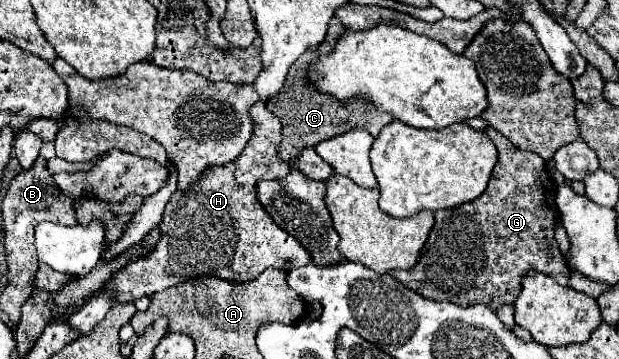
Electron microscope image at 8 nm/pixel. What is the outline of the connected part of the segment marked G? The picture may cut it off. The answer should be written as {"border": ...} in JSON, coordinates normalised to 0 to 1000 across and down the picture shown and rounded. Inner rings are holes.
{"border":[[[793,351],[784,357],[784,373],[796,390],[806,423],[806,457],[793,485],[787,529],[764,563],[745,568],[729,585],[703,591],[700,641],[677,708],[674,735],[658,758],[635,752],[632,763],[638,780],[648,780],[651,797],[664,802],[690,836],[735,841],[745,852],[784,847],[793,864],[806,864],[813,847],[829,847],[842,808],[842,769],[858,747],[887,763],[897,786],[913,797],[919,774],[919,741],[916,730],[910,741],[910,708],[903,702],[903,685],[897,674],[897,630],[903,613],[903,591],[897,568],[897,501],[890,501],[880,446],[861,423],[845,423]]]}

